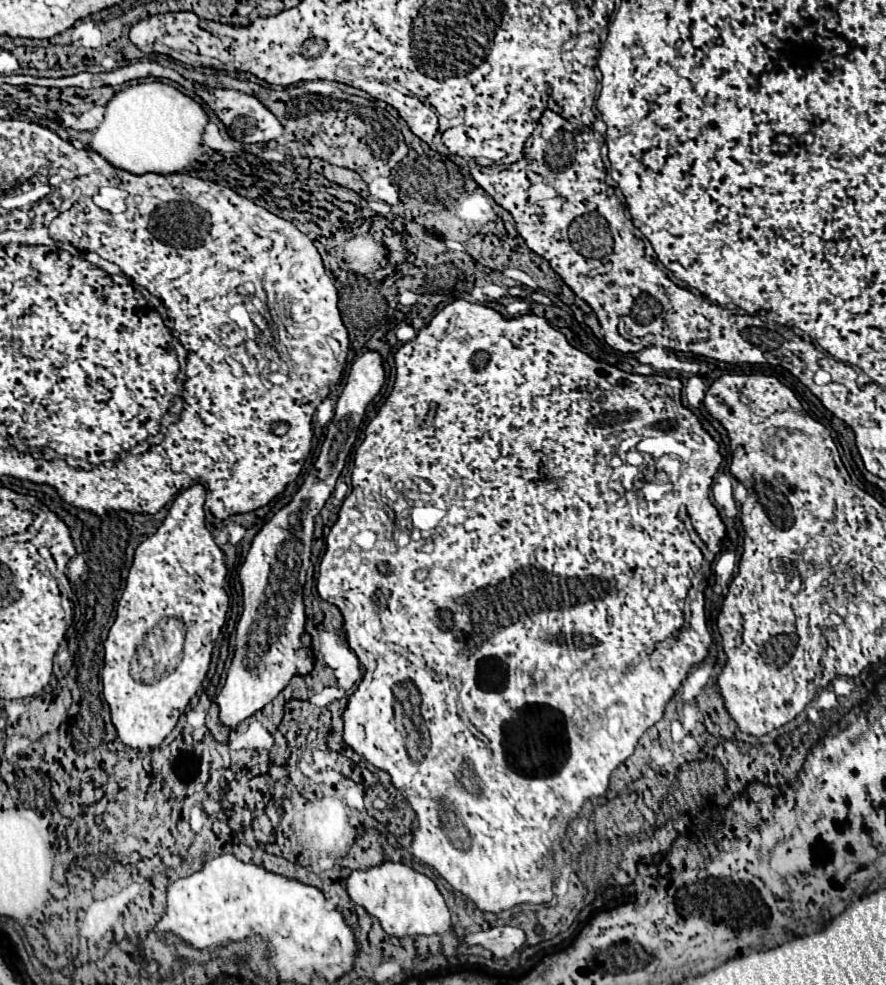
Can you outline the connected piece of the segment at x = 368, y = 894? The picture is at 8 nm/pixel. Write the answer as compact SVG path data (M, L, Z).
M385 861L369 871L353 871L347 879L349 897L381 921L381 927L395 937L403 935L443 935L453 931L451 915L435 883L405 863Z

